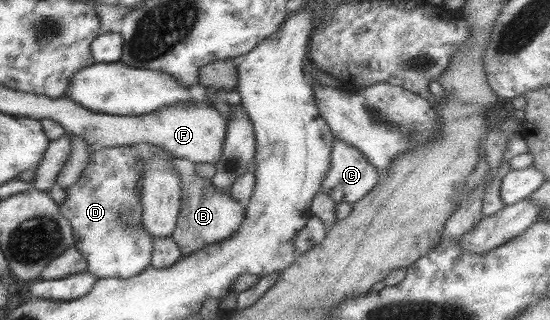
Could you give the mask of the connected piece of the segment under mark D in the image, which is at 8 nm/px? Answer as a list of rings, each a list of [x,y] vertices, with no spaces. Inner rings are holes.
[[[93,147],[78,181],[64,188],[66,198],[62,204],[58,204],[60,214],[71,226],[73,247],[84,257],[85,271],[97,279],[126,279],[140,274],[149,267],[152,238],[141,227],[141,204],[139,195],[135,192],[135,182],[139,178],[137,164],[137,150],[132,147]]]

